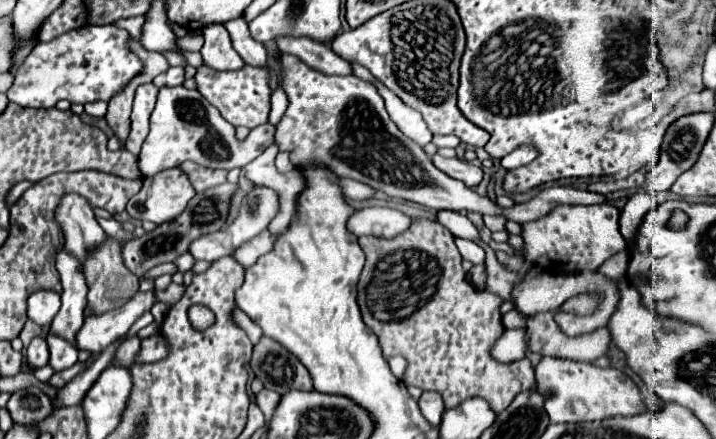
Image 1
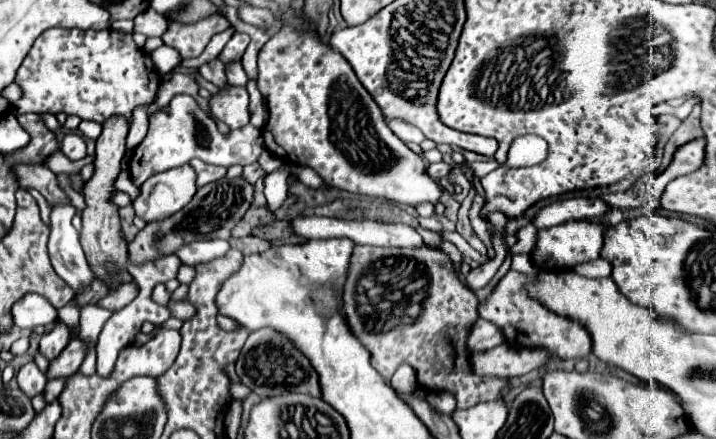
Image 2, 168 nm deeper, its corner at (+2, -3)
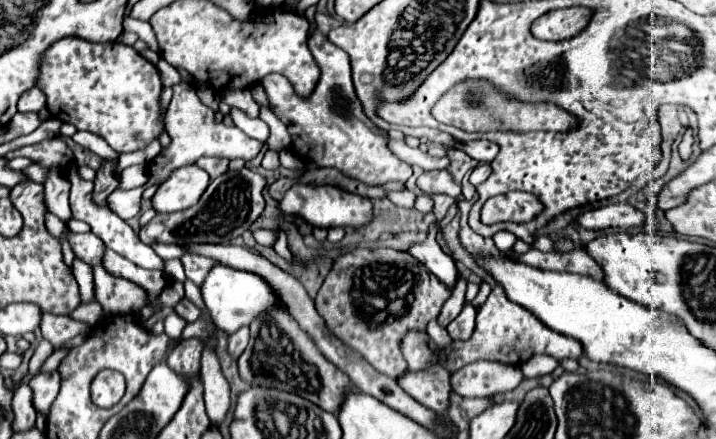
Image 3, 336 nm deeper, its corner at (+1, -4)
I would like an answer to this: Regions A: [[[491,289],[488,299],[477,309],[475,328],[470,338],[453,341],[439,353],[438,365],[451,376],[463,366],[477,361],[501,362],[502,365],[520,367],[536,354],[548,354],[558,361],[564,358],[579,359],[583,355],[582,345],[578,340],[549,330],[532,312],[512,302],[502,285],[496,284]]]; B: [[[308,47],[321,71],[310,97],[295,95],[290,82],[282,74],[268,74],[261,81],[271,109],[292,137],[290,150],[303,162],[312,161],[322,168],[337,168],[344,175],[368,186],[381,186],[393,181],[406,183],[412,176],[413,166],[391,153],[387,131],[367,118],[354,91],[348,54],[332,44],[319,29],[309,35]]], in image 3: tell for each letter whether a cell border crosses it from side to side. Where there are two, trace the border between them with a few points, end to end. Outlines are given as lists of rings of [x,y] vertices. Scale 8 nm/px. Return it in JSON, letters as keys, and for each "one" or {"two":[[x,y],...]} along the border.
{"A":"one","B":"one"}

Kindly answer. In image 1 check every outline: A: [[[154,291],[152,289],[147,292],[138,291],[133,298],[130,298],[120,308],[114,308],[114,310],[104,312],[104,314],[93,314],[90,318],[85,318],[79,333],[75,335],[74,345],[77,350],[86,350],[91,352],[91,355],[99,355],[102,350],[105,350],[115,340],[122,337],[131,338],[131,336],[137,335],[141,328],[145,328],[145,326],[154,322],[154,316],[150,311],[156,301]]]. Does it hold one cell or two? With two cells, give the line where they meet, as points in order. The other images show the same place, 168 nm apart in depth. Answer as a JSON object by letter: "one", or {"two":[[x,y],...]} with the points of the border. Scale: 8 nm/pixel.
{"A":{"two":[[149,311],[145,311],[130,326],[125,332],[125,336]]}}

